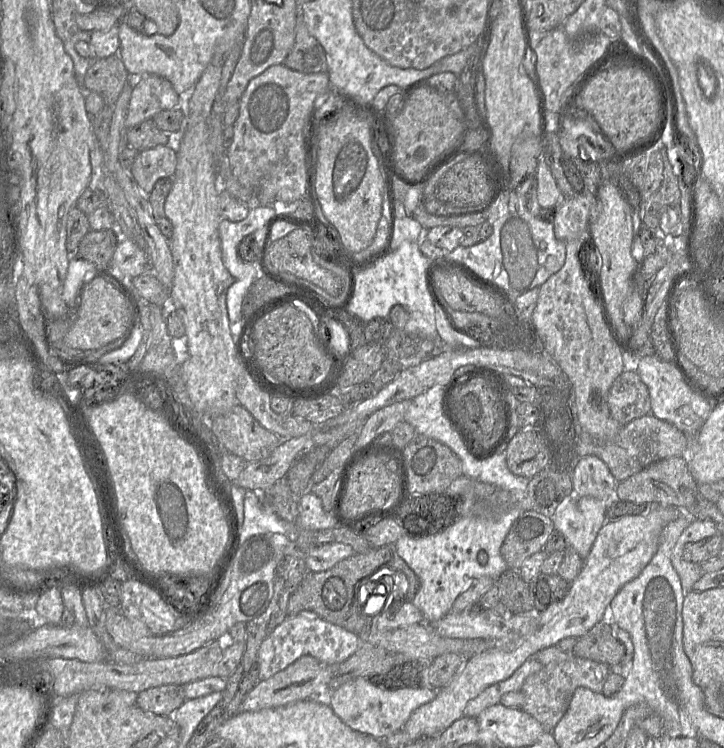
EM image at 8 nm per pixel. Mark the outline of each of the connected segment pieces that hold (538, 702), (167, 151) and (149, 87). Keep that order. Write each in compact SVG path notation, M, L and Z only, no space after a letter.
M577 656L562 663L543 666L539 672L526 679L519 691L524 696L520 709L533 716L546 730L552 730L567 711L577 688L602 693L609 674L610 667L606 664Z
M167 144L158 145L138 152L131 172L138 186L149 195L159 179L174 175L176 165L175 150Z
M144 75L135 84L125 119L125 125L128 129L145 120L152 119L162 110L159 96L164 80L158 75Z

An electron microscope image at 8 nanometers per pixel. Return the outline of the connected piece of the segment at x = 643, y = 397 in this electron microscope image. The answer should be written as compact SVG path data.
M625 370L615 380L608 404L612 417L621 425L651 414L648 388L635 370Z

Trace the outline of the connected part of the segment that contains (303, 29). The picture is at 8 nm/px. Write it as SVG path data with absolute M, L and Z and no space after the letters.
M302 6L296 10L295 43L283 65L302 73L328 73L326 53L319 41L310 34Z

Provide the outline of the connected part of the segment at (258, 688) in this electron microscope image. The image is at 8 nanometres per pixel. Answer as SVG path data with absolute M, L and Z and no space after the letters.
M302 656L271 678L260 680L244 698L239 712L255 712L283 707L313 697L326 697L329 693L329 683L337 673L337 666L339 665L330 665L312 656Z

